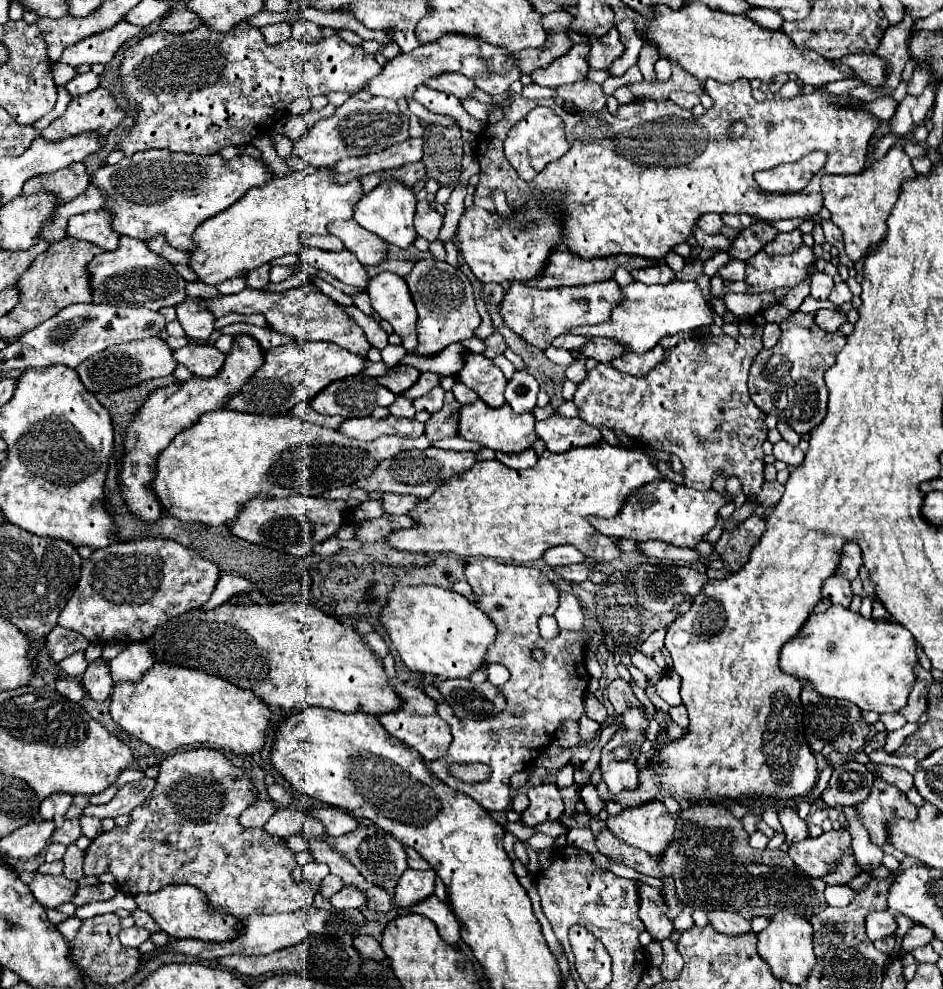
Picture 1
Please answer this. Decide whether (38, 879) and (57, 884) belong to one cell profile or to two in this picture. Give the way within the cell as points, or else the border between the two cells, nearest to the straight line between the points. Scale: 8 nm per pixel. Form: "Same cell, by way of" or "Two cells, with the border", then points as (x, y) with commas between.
Same cell, by way of (50, 884)

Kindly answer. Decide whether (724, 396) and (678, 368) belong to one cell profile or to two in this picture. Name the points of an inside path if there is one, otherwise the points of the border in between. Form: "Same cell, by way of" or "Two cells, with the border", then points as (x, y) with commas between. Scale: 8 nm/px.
Same cell, by way of (722, 393), (685, 375)

